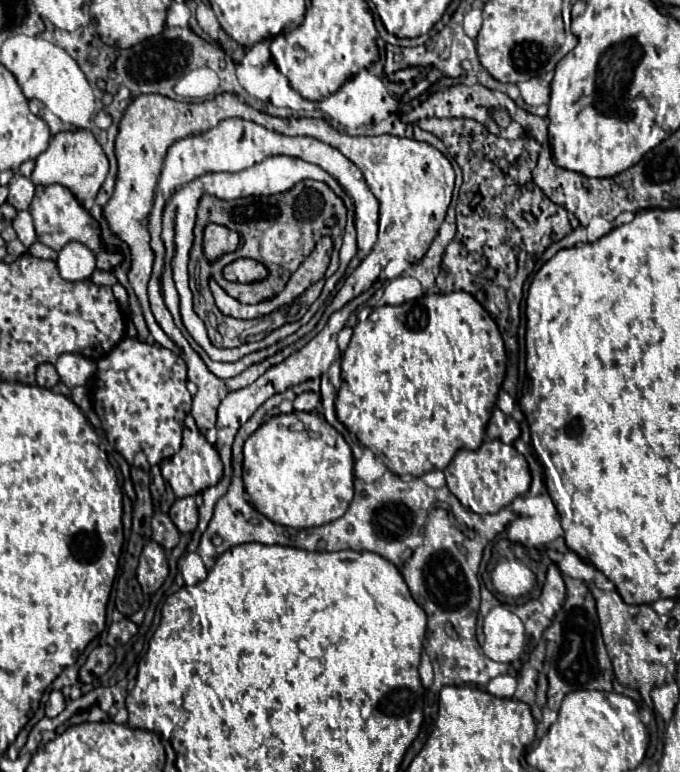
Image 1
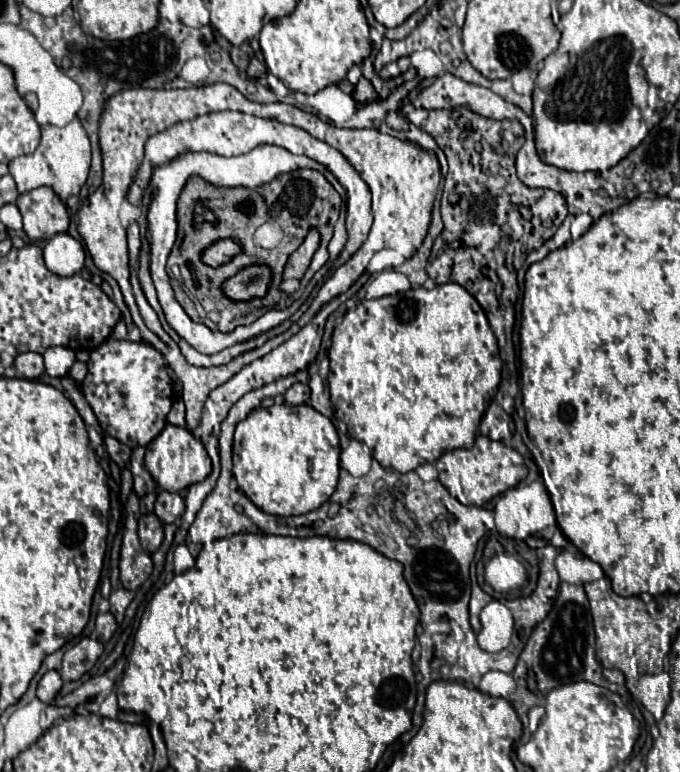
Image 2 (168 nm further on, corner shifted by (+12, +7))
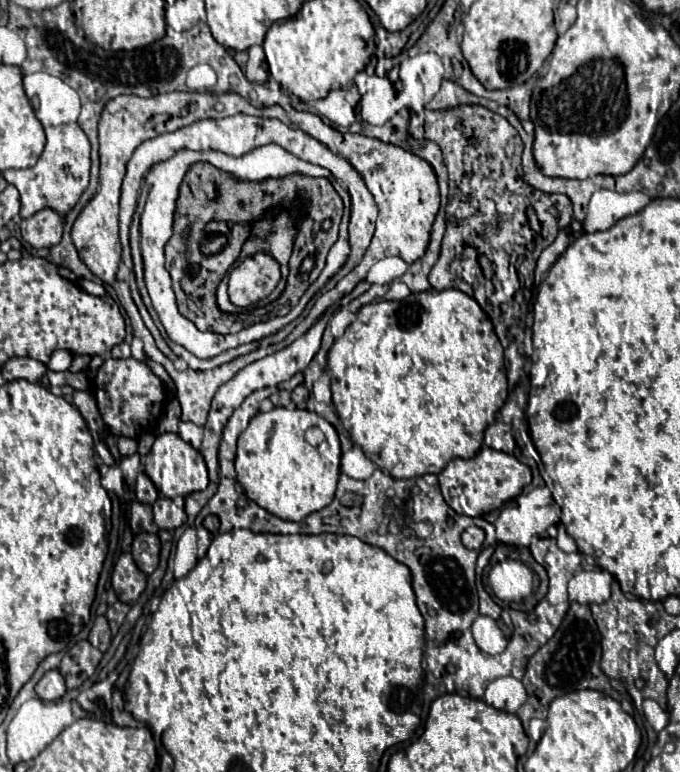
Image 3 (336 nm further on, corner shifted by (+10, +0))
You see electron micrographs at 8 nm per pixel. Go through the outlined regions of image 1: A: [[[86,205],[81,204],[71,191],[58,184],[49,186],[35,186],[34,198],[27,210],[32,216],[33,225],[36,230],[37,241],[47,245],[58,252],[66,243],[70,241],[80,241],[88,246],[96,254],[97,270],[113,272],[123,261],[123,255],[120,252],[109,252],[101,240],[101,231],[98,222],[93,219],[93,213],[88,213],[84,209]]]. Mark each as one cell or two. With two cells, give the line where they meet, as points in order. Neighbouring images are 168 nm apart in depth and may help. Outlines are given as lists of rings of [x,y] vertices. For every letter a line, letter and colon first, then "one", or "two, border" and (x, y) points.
A: one

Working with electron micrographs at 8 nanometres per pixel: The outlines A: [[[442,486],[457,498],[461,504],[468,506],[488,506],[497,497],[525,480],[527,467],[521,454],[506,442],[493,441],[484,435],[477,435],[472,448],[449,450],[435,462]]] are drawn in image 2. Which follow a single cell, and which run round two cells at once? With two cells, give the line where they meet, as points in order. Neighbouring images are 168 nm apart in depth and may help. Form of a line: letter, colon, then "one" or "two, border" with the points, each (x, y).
A: one

